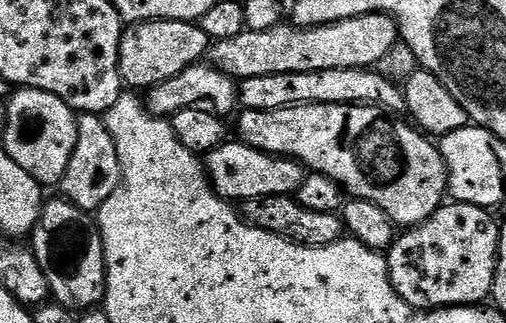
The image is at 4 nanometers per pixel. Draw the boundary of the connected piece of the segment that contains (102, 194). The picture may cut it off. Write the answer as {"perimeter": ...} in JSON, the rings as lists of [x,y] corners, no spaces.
{"perimeter":[[[81,114],[77,120],[75,152],[71,152],[71,164],[59,183],[60,193],[86,212],[96,212],[101,205],[119,188],[121,165],[119,152],[115,152],[115,140],[107,132],[104,117],[95,114]]]}

